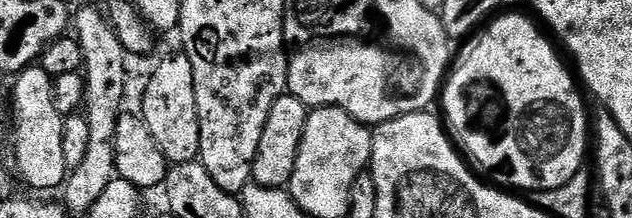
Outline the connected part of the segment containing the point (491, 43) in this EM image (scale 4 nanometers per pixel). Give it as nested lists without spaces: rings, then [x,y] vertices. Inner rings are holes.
[[[502,16],[495,18],[500,20],[492,19],[482,31],[472,35],[460,52],[458,49],[457,59],[441,92],[446,127],[452,139],[459,138],[458,147],[469,150],[488,174],[495,176],[496,185],[511,190],[524,188],[527,194],[560,188],[581,171],[583,155],[589,152],[589,112],[587,116],[583,109],[584,93],[572,69],[559,61],[554,46],[539,33],[540,25],[534,19]]]

